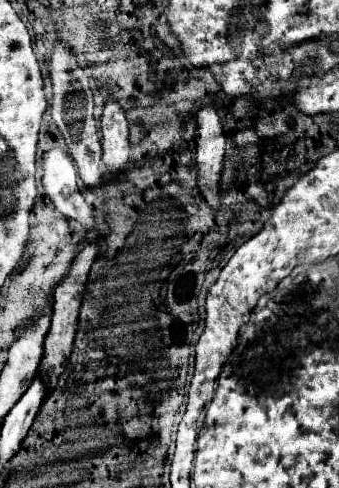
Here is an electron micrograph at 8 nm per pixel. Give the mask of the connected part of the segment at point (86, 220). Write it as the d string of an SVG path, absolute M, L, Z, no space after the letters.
M58 145L48 149L42 157L42 171L42 183L54 207L62 215L80 221L84 227L92 227L92 207L80 195L78 169L70 155Z

